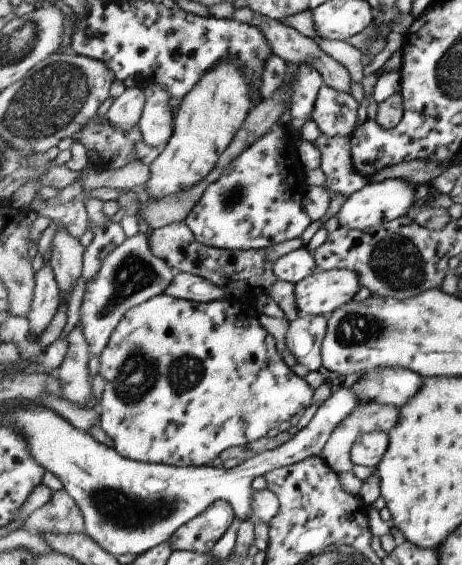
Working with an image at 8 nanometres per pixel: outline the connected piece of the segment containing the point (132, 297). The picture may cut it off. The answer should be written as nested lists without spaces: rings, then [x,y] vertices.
[[[138,234],[127,238],[104,259],[102,269],[94,279],[85,285],[85,293],[80,306],[80,320],[84,337],[88,340],[91,355],[100,356],[111,341],[116,327],[122,323],[132,307],[150,301],[164,294],[174,280],[175,271],[167,260],[152,251],[149,234]]]

